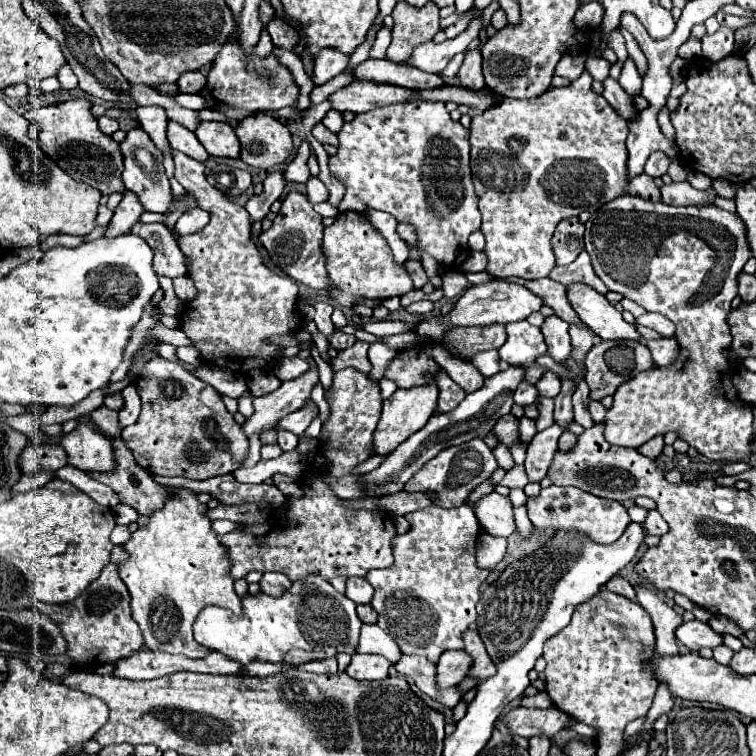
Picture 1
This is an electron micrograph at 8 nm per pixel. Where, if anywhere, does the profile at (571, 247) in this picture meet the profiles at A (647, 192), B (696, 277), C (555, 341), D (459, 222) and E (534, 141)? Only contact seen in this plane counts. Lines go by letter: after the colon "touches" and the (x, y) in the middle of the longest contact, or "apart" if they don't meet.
A: apart
B: touches (584, 237)
C: apart
D: apart
E: touches (553, 234)

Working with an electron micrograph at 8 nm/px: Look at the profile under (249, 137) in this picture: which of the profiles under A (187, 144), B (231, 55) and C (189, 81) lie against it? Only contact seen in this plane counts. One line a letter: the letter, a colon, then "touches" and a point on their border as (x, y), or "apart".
A: apart
B: touches (250, 115)
C: apart

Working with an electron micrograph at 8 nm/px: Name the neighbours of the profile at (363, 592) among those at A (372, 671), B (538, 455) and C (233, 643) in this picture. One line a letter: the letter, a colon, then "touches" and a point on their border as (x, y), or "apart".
A: apart
B: apart
C: touches (350, 599)

